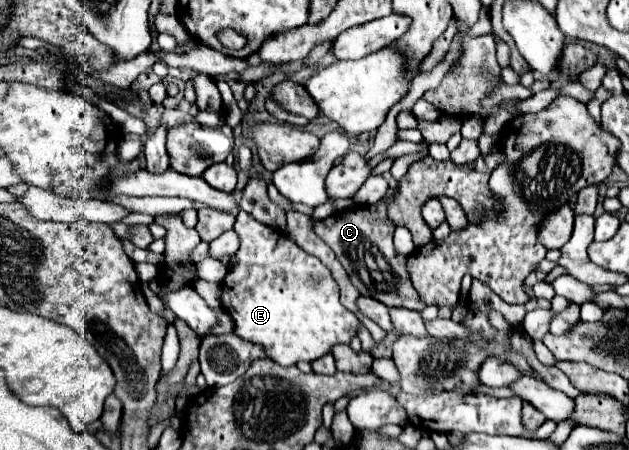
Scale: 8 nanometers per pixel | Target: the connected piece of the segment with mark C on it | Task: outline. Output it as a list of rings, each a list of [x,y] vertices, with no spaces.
[[[388,188],[386,196],[376,204],[354,206],[334,212],[324,220],[314,222],[314,232],[334,250],[336,258],[340,260],[352,284],[362,296],[370,296],[388,306],[404,306],[422,312],[426,304],[420,300],[420,294],[410,282],[410,274],[406,270],[406,256],[396,252],[392,244],[394,224],[388,218],[388,202],[396,196],[396,192],[396,188]]]

